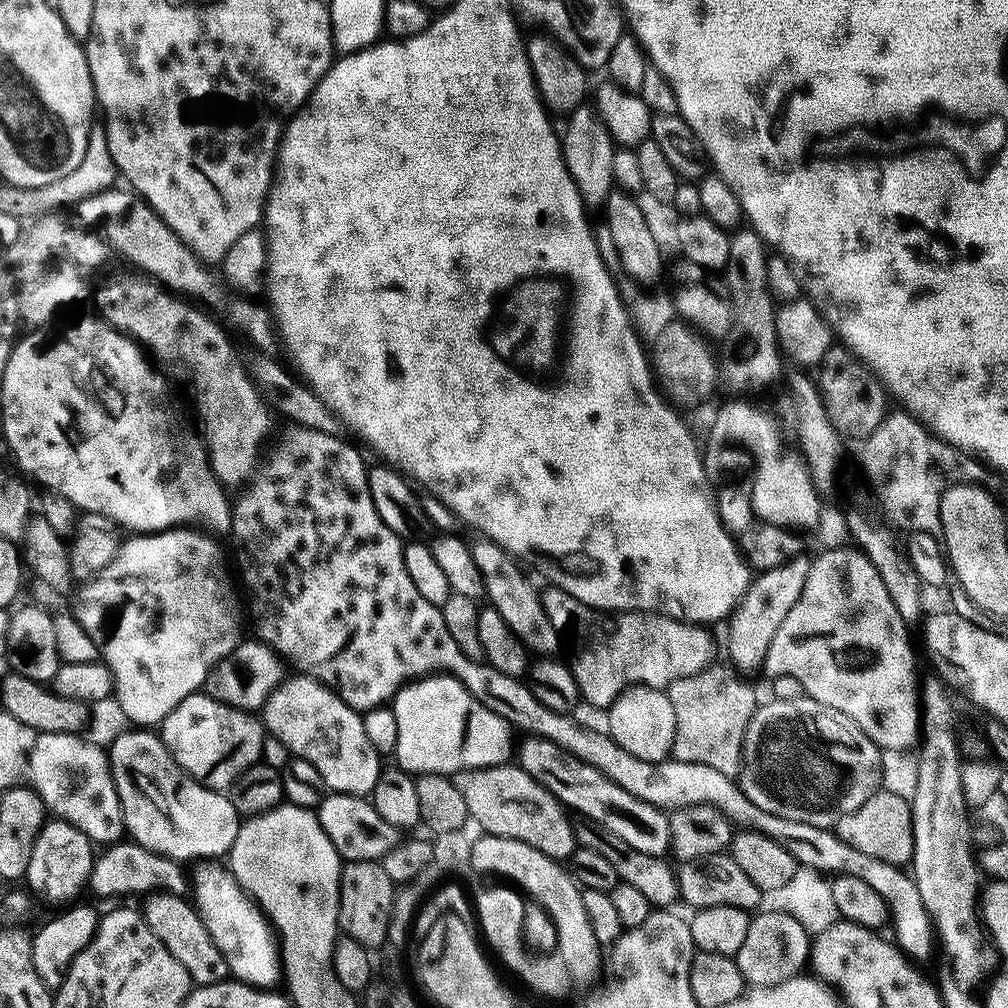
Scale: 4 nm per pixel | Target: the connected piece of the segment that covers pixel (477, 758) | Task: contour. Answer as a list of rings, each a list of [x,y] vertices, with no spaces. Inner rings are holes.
[[[429,674],[396,693],[390,707],[398,718],[395,763],[406,772],[455,774],[466,768],[492,768],[513,759],[514,729],[447,674]],[[512,756],[512,757],[511,757]]]

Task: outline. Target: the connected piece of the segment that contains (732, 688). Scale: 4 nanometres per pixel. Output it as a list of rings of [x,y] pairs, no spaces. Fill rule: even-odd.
[[[709,666],[698,674],[678,678],[666,689],[670,706],[674,706],[671,759],[711,766],[718,774],[736,778],[740,774],[746,726],[756,712],[758,699],[755,690],[740,681],[743,679],[731,667],[716,667]]]

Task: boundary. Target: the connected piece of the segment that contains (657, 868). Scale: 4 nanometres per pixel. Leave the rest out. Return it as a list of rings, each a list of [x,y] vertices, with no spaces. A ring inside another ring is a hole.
[[[576,814],[571,817],[571,821],[572,833],[576,835],[577,845],[586,850],[595,850],[598,854],[602,854],[602,858],[607,858],[610,866],[614,866],[617,877],[623,883],[635,886],[645,896],[649,906],[656,910],[668,910],[675,905],[672,903],[677,903],[680,887],[676,881],[676,872],[667,864],[667,859],[651,856],[642,850],[634,850],[634,846],[630,846],[630,842],[618,838],[618,834],[606,830],[606,826],[602,826],[602,822],[594,822],[594,818],[589,816]]]

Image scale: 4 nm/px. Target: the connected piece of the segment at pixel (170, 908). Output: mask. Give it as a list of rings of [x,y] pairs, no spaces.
[[[156,890],[147,897],[149,899],[142,907],[144,921],[150,926],[153,934],[160,939],[162,946],[186,966],[193,981],[197,985],[216,984],[220,980],[229,979],[228,963],[224,961],[224,955],[218,950],[218,946],[210,938],[206,926],[200,915],[191,903],[184,901],[183,895],[175,892]]]

